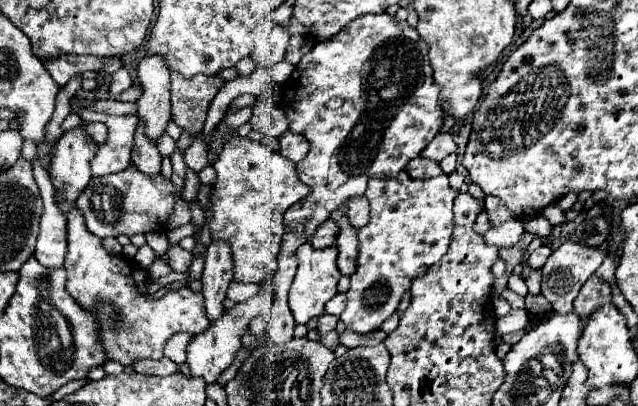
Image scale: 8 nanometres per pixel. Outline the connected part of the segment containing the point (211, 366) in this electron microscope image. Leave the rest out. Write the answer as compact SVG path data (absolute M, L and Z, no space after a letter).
M265 279L261 283L259 293L255 297L251 297L249 301L243 301L243 303L237 303L221 319L217 319L205 333L199 333L193 337L193 341L187 347L187 365L189 365L193 377L203 377L207 383L217 383L219 375L233 363L237 351L243 347L241 335L249 329L249 321L261 313L265 303L269 305L273 301L273 291L269 289L269 281L271 279Z

